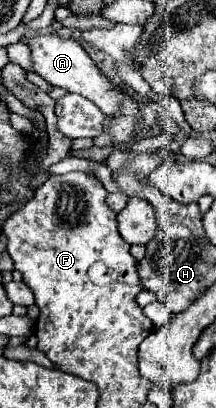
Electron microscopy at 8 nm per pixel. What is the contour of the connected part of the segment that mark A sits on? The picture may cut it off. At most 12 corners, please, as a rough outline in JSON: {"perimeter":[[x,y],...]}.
{"perimeter":[[34,35],[34,71],[116,115],[120,101],[84,47]]}

